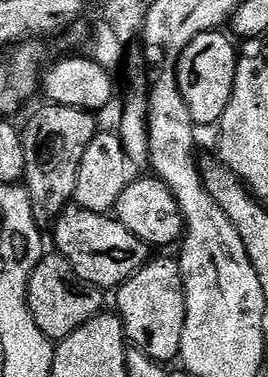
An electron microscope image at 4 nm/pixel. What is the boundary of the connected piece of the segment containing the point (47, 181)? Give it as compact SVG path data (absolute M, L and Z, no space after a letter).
M44 104L29 120L28 127L23 127L26 168L22 182L32 201L37 223L55 223L61 212L68 209L75 199L82 156L86 156L86 148L90 148L90 140L94 140L98 132L96 118L97 115L91 110Z

